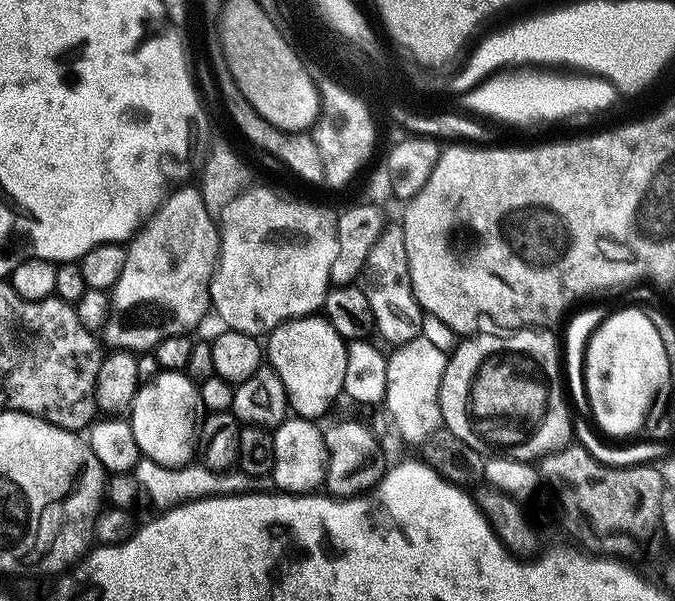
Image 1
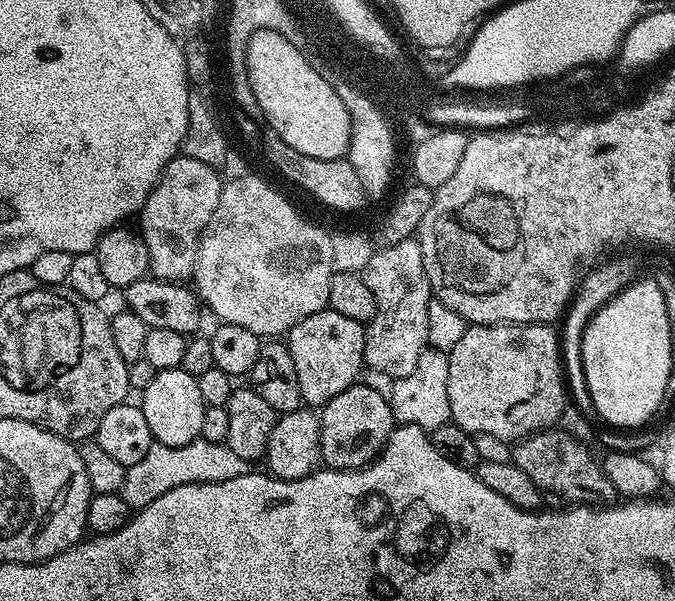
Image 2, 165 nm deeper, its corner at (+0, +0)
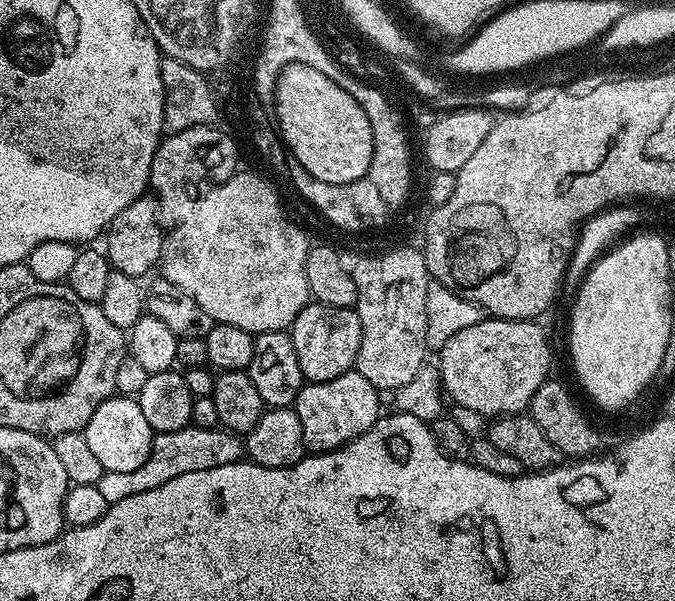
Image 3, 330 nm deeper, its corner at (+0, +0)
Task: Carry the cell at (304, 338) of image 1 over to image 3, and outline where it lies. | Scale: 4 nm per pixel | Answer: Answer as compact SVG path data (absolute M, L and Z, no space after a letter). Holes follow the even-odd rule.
M310 302L298 318L294 318L290 335L305 381L313 384L330 382L330 378L338 378L355 369L358 346L362 346L362 322L355 307L339 308Z

